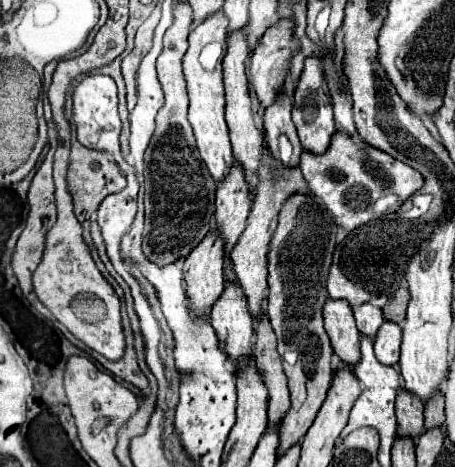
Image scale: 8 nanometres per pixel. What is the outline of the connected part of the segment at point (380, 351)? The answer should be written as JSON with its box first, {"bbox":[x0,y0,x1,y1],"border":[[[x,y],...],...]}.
{"bbox":[375,322,403,366],"border":[[[383,322],[375,336],[375,356],[381,364],[393,366],[399,360],[399,346],[401,346],[403,330],[395,322]]]}

